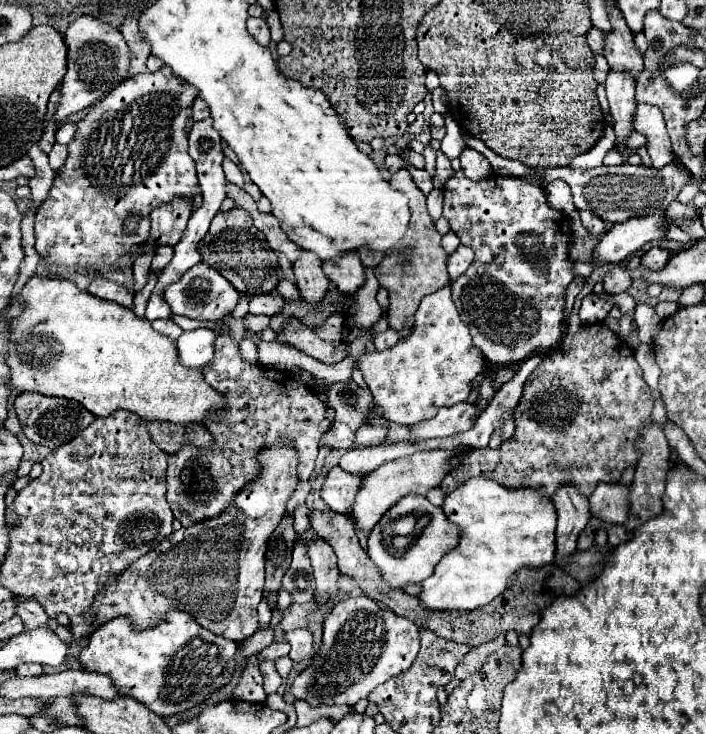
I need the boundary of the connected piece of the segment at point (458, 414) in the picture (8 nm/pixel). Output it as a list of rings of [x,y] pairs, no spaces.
[[[467,402],[455,404],[451,408],[441,408],[441,412],[437,412],[437,416],[433,416],[431,420],[423,420],[409,426],[411,442],[423,442],[429,438],[445,438],[455,432],[469,430],[477,416],[479,414],[475,406]]]

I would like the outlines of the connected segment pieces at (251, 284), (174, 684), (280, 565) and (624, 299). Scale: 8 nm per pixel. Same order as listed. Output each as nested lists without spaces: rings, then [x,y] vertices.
[[[241,208],[217,214],[209,226],[205,240],[199,242],[203,262],[217,268],[239,292],[269,294],[277,286],[277,254],[267,246],[265,236],[253,226],[251,216]]]
[[[169,610],[161,624],[157,624],[155,628],[147,628],[147,630],[135,630],[125,616],[113,618],[105,626],[97,628],[93,636],[89,636],[87,646],[77,656],[77,662],[87,672],[109,676],[121,696],[127,696],[127,698],[133,698],[145,704],[153,714],[161,718],[169,718],[173,714],[193,710],[195,706],[203,704],[211,694],[215,694],[225,684],[229,684],[237,668],[235,654],[237,654],[237,644],[233,640],[225,640],[223,636],[217,636],[201,628],[193,620],[193,616],[185,612]]]
[[[285,514],[273,532],[267,554],[265,554],[265,560],[267,560],[265,562],[265,592],[267,594],[281,588],[281,578],[289,568],[293,542],[295,542],[293,516]]]
[[[626,291],[617,295],[612,295],[611,298],[615,300],[616,306],[619,307],[622,315],[631,314],[632,325],[635,325],[634,312],[636,307],[636,302],[633,297],[631,297]]]

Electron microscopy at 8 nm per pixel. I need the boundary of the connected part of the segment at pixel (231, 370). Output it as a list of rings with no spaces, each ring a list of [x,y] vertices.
[[[219,332],[215,338],[215,358],[211,364],[203,368],[205,382],[217,390],[225,406],[219,410],[211,410],[205,416],[205,426],[213,436],[213,448],[193,448],[185,446],[177,456],[169,456],[167,464],[167,502],[173,510],[173,516],[183,524],[189,526],[193,522],[201,522],[207,518],[217,516],[221,510],[227,508],[227,504],[235,498],[235,494],[249,482],[253,482],[257,476],[261,476],[261,466],[257,464],[257,456],[263,448],[269,448],[273,444],[289,444],[297,450],[299,458],[299,468],[297,468],[297,478],[299,482],[309,480],[313,468],[315,468],[315,456],[319,450],[319,438],[321,434],[329,428],[329,418],[327,418],[327,404],[319,400],[317,392],[311,386],[301,384],[297,378],[291,374],[285,374],[275,368],[259,366],[259,364],[249,364],[241,356],[239,344],[227,334]]]

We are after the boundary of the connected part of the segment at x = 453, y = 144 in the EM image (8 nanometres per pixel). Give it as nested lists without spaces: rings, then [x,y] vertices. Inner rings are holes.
[[[448,113],[445,116],[445,127],[447,136],[441,140],[441,152],[449,158],[457,158],[459,152],[463,150],[463,140],[461,140],[461,127],[453,116]]]

